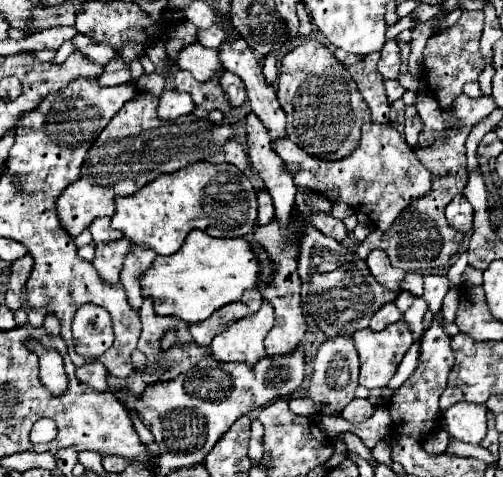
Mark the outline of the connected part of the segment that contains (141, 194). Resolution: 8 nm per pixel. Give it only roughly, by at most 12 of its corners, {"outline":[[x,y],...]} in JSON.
{"outline":[[228,163],[116,197],[112,229],[158,255],[192,229],[244,237],[256,191]]}

